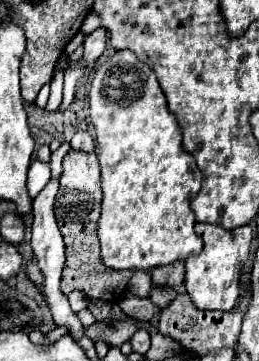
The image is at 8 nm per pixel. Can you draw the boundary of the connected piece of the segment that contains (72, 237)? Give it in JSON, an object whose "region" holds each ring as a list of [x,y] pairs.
{"region":[[[68,151],[64,157],[64,171],[60,177],[60,189],[54,203],[54,215],[66,243],[66,265],[62,271],[62,293],[78,289],[88,299],[104,299],[116,303],[128,289],[128,281],[134,271],[110,271],[102,267],[98,259],[98,215],[102,205],[102,185],[100,185],[100,167],[96,153],[78,153]]]}

